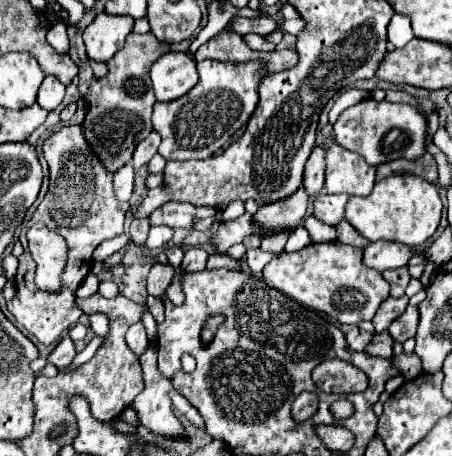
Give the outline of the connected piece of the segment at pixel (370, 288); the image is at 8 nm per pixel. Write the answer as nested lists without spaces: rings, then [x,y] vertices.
[[[326,242],[308,244],[298,252],[282,252],[262,270],[263,280],[298,303],[324,312],[342,324],[358,324],[372,320],[380,302],[390,296],[390,284],[378,270],[370,270],[362,262],[362,250],[356,246]]]

